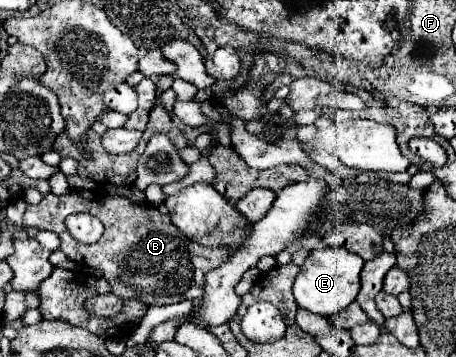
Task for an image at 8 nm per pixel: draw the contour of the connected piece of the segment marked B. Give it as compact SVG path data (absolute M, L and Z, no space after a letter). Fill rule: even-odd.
M70 190L64 196L46 194L40 204L28 206L24 212L24 226L50 230L60 238L60 250L72 262L80 262L92 268L102 268L104 278L112 284L112 294L98 296L96 304L84 304L84 310L98 318L116 316L116 302L124 298L138 298L146 306L174 304L182 300L196 300L204 294L206 272L218 268L230 258L226 248L206 248L194 240L188 240L174 228L170 216L158 212L158 208L134 204L122 196L94 196L88 190ZM74 212L90 212L104 224L104 234L96 244L80 244L66 230L66 216Z

